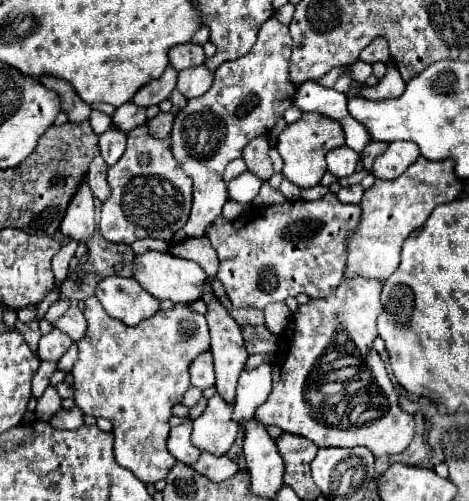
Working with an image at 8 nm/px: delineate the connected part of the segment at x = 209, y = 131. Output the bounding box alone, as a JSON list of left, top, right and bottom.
[171,16,295,242]

